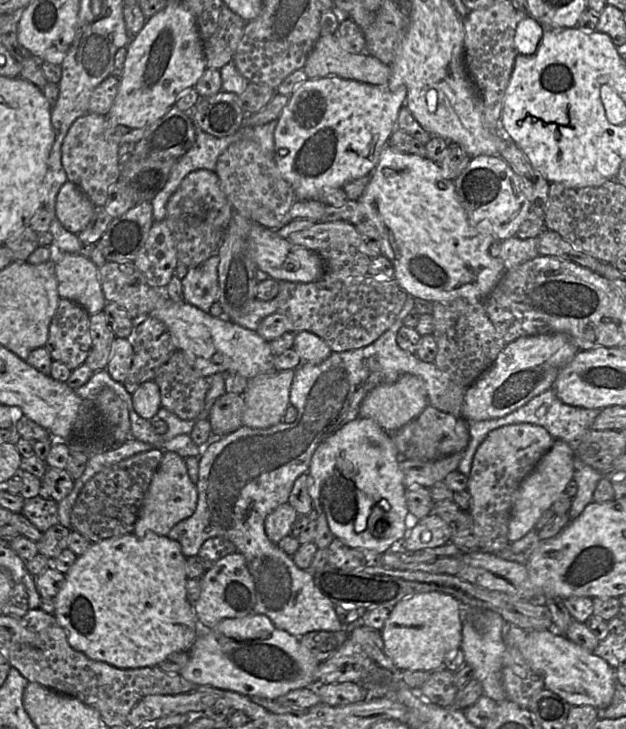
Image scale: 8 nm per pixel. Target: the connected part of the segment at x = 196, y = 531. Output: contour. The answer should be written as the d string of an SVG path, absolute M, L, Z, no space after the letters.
M408 294L393 325L375 342L359 349L332 352L319 364L302 363L294 370L289 399L290 405L298 411L294 422L280 422L269 428L250 428L242 425L235 432L206 444L199 458L196 510L190 517L177 523L167 535L169 539L180 543L185 558L197 556L202 544L210 538L223 537L231 541L236 547L236 552L245 558L254 580L256 601L253 613L267 616L276 628L295 637L313 631L336 632L345 627L336 615L335 606L316 587L312 572L299 569L291 556L268 539L264 528L265 519L278 506L288 502L294 482L300 475L307 473L318 446L344 425L359 417L362 400L377 385L393 383L403 374L419 376L425 383L429 405L439 409L441 396L446 393L450 378L434 363L422 361L416 354L404 351L397 344L398 331L404 325L406 316L413 311L414 298Z

